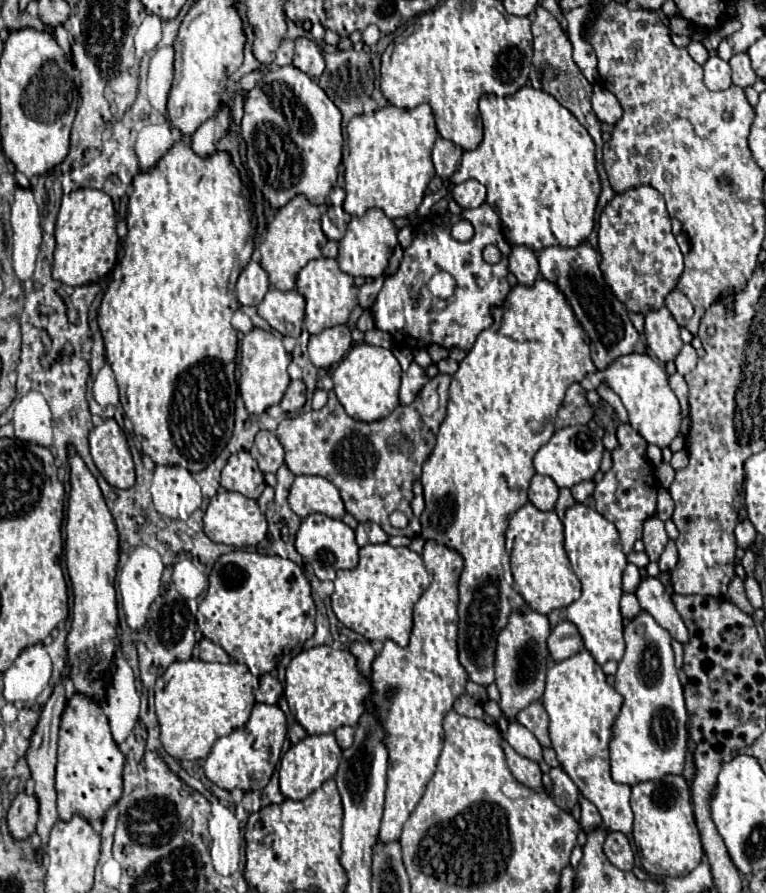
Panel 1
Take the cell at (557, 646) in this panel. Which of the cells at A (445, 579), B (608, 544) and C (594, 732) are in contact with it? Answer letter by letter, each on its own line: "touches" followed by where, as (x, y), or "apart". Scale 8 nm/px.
A: apart
B: touches (578, 630)
C: touches (568, 657)

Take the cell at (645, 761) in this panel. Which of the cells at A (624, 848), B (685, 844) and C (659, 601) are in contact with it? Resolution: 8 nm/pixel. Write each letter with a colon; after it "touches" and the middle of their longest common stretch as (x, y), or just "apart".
A: apart
B: touches (656, 779)
C: touches (658, 623)

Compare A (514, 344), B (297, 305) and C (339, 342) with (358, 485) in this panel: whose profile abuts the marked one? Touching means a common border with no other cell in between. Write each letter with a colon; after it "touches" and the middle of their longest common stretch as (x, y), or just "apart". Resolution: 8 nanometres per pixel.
A: touches (438, 427)
B: apart
C: apart

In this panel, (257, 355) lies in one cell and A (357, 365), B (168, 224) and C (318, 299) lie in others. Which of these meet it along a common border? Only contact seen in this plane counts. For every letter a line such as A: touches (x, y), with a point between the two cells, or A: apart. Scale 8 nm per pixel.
A: apart
B: touches (238, 387)
C: apart

